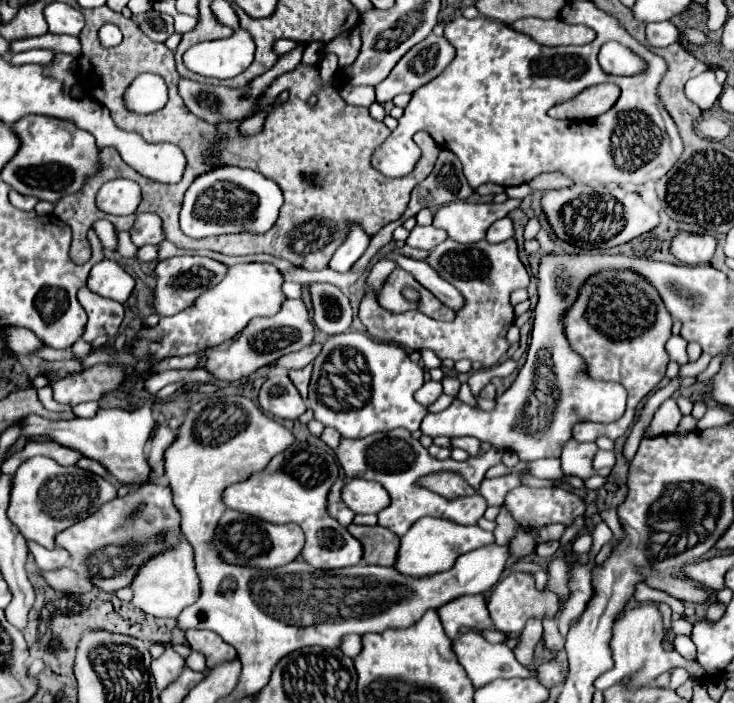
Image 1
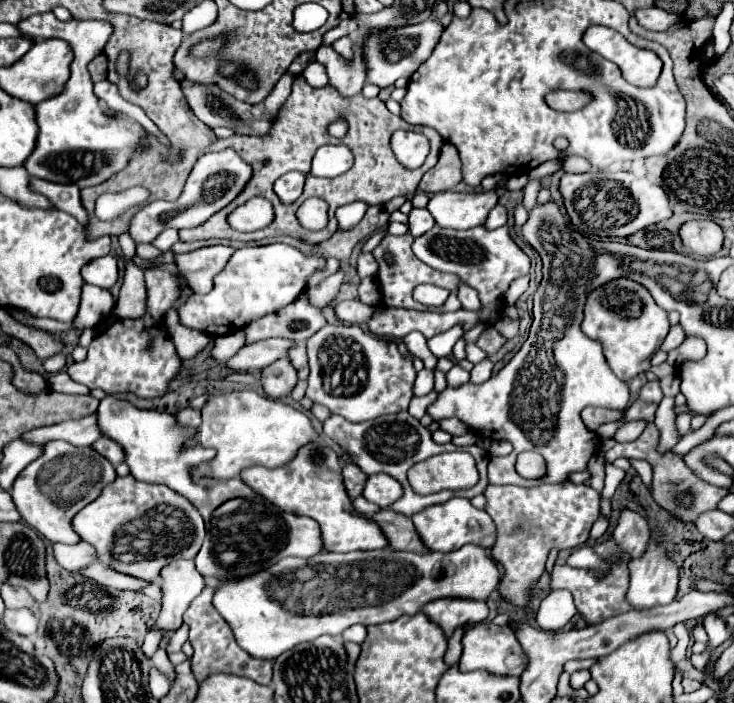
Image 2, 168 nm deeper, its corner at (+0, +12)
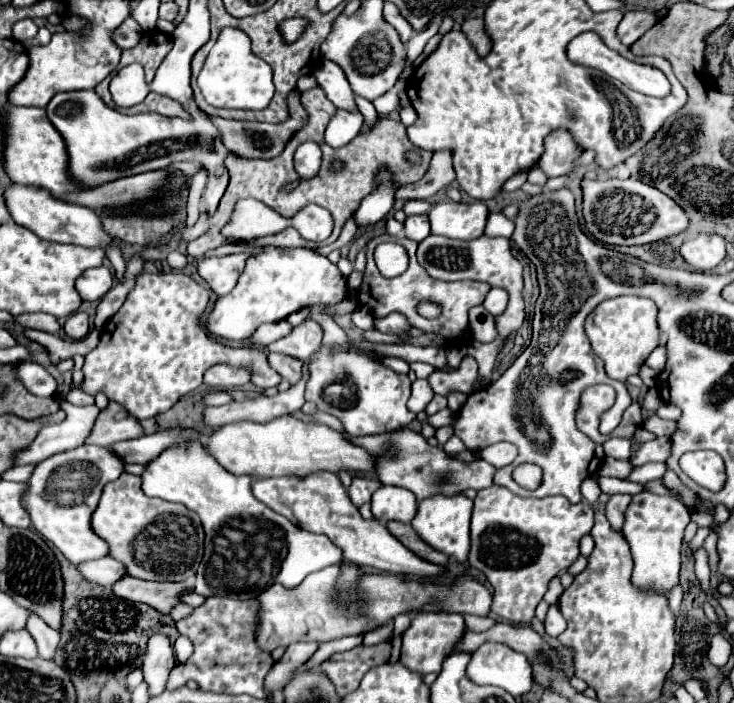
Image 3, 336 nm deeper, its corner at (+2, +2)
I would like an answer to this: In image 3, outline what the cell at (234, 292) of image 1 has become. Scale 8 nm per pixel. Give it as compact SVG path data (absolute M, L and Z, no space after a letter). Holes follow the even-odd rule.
M267 248L265 252L251 256L245 264L245 270L239 276L237 286L227 294L217 298L217 302L211 308L211 314L205 322L207 334L213 338L225 338L225 340L245 340L249 338L263 322L279 322L285 320L289 314L311 306L313 302L323 304L337 304L347 296L347 282L337 270L335 264L331 264L325 256L315 254L313 250L305 248Z

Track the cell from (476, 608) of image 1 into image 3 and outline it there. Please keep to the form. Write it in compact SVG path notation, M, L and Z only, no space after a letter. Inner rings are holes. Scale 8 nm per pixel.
M419 612L413 616L409 630L403 634L403 648L401 648L401 662L419 674L439 672L445 658L451 656L461 642L467 626L461 614L433 614L433 612Z

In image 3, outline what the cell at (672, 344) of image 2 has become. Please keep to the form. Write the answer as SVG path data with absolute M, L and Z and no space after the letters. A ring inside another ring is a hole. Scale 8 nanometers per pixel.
M657 346L653 352L651 352L651 356L647 358L647 364L659 374L659 372L663 372L663 368L665 368L665 362L667 362L667 346Z

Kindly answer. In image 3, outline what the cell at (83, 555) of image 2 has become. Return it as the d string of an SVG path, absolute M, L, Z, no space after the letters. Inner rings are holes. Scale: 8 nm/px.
M109 556L81 562L77 564L77 570L83 574L83 578L87 578L89 582L97 582L101 586L111 586L113 582L117 582L117 578L125 576L125 566L121 566L121 562Z

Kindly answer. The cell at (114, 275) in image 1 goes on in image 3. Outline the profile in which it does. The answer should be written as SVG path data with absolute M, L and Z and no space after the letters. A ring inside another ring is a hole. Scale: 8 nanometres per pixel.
M105 266L85 270L75 282L75 288L83 300L99 300L109 292L111 286L113 286L113 278Z

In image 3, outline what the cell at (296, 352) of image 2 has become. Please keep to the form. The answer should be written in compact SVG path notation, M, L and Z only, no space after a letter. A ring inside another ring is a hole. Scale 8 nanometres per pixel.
M269 354L269 364L291 384L297 384L303 376L303 362L293 358L293 356L285 356L285 354Z

